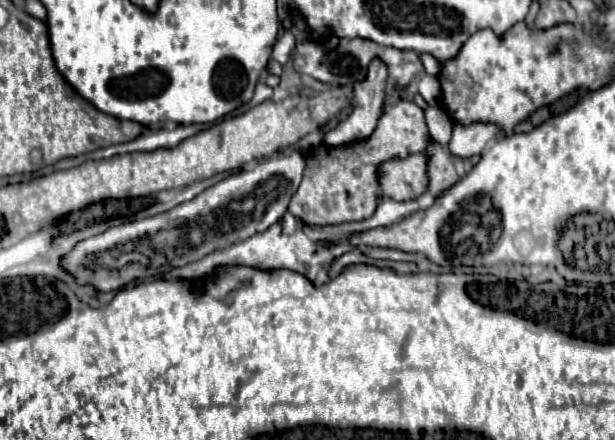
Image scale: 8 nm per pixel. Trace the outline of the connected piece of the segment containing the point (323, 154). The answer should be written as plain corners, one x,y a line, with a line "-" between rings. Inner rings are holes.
396,102
378,120
378,130
366,142
354,142
350,146
326,146
320,144
306,156
306,168
300,188
290,200
288,212
310,226
330,226
342,222
360,222
376,212
380,198
378,168
392,158
406,158
416,152
424,152
434,140
428,132
424,110
414,102

